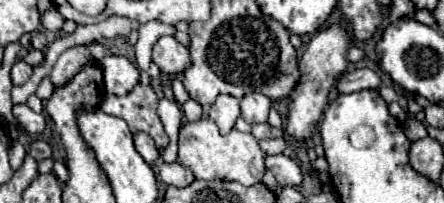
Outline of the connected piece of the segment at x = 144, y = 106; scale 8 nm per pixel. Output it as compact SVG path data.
M136 84L134 90L126 96L106 96L100 104L100 110L110 116L122 118L132 134L148 132L154 138L158 150L164 152L168 136L156 114L156 102L158 98L150 86Z

